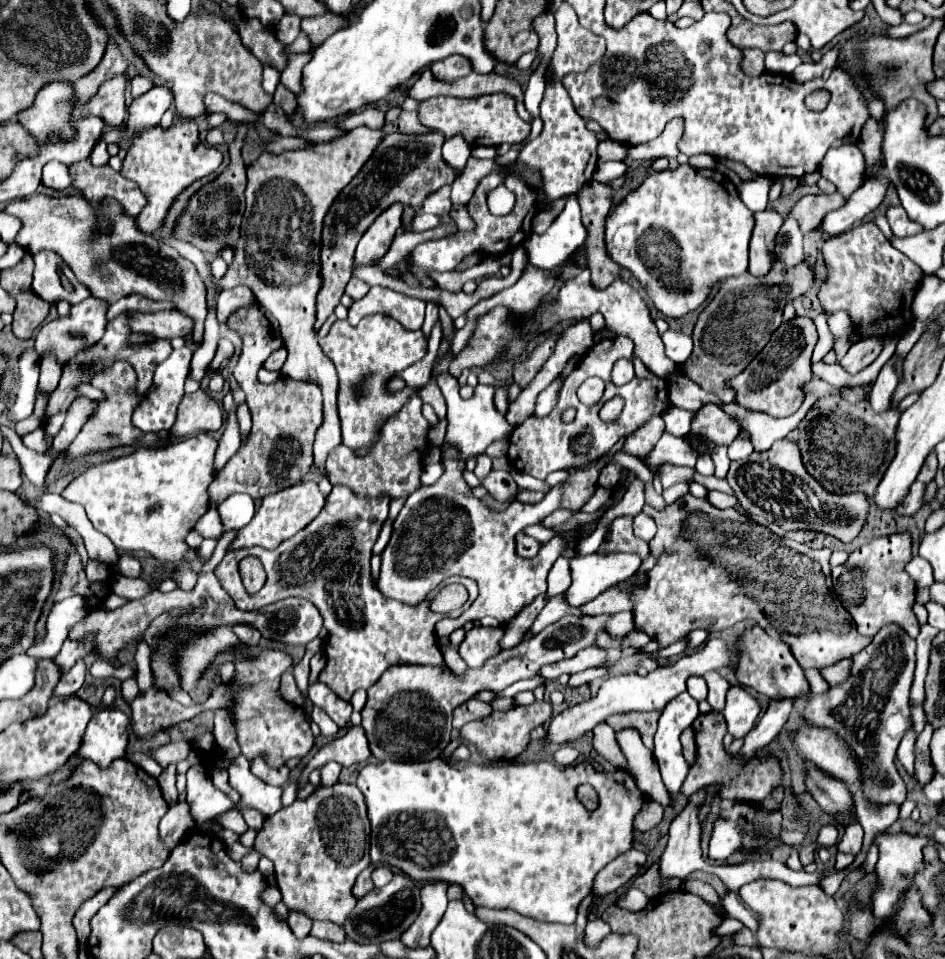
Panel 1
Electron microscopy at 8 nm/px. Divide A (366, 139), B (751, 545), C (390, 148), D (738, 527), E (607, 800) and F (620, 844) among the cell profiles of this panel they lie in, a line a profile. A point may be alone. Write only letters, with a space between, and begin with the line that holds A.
A
B D
C
E F

